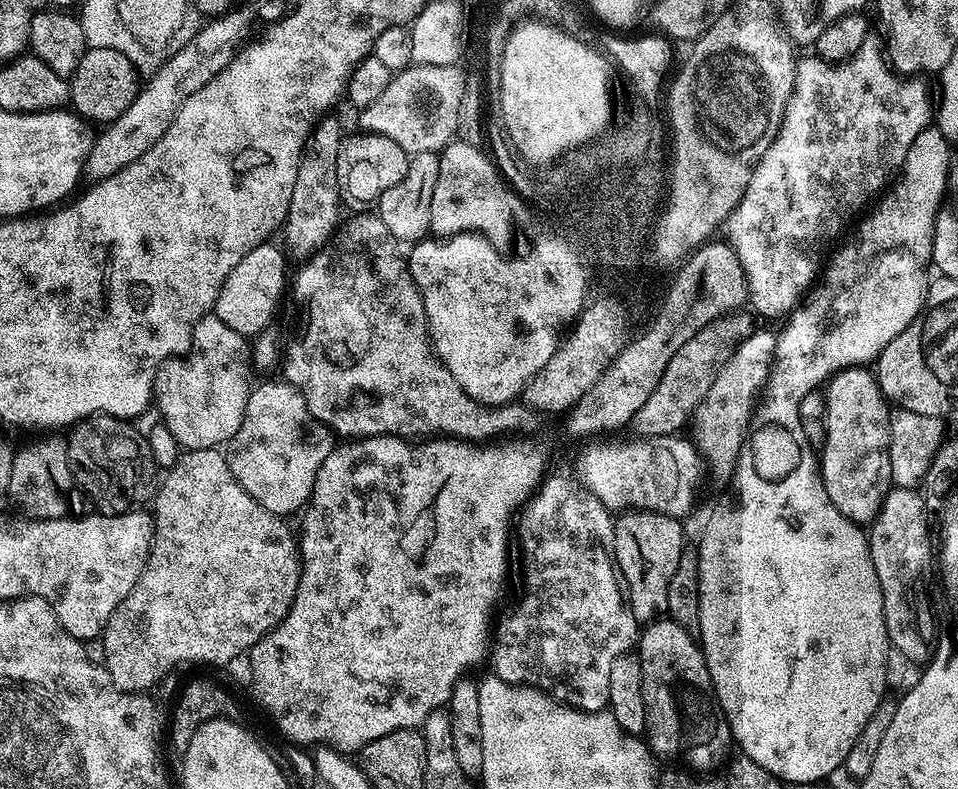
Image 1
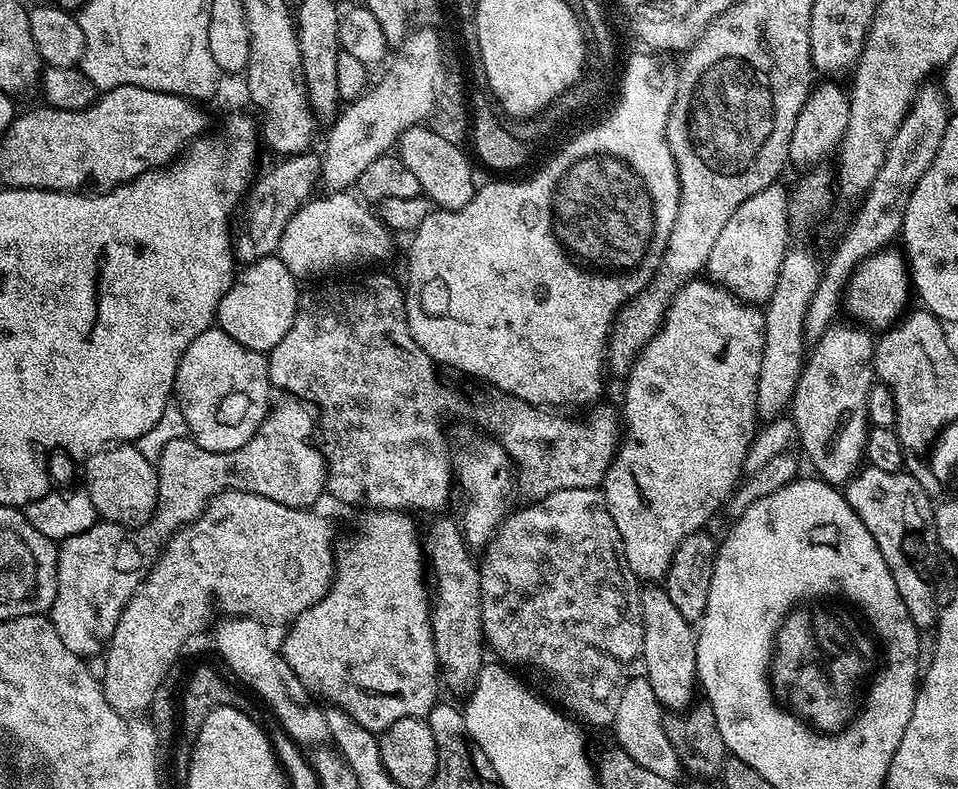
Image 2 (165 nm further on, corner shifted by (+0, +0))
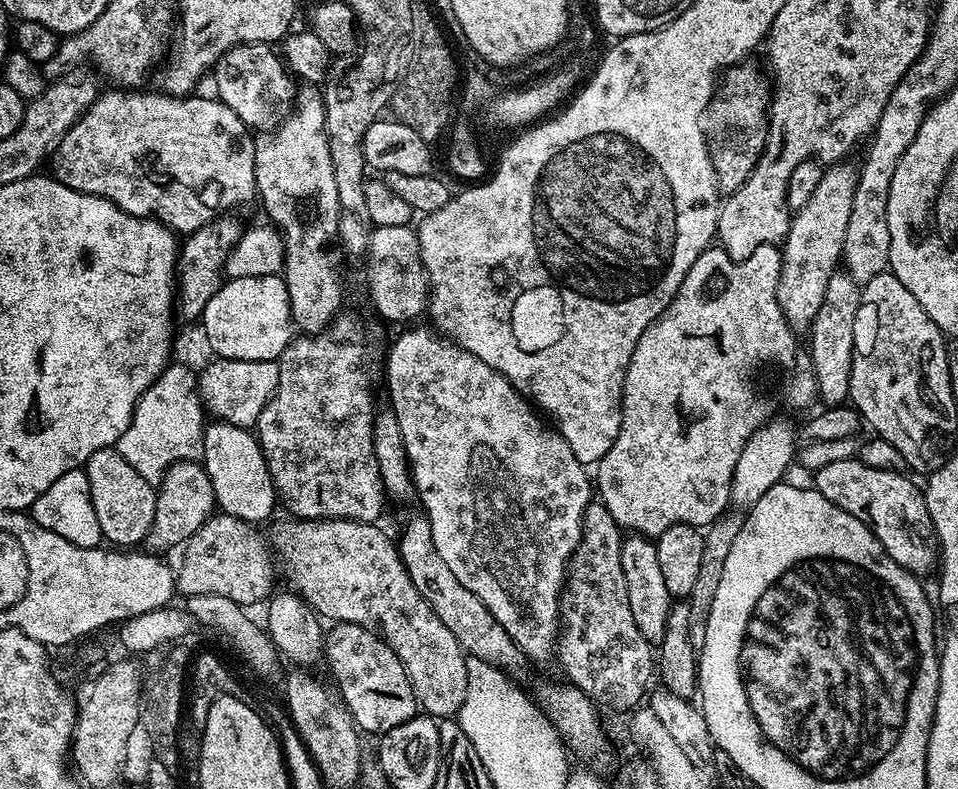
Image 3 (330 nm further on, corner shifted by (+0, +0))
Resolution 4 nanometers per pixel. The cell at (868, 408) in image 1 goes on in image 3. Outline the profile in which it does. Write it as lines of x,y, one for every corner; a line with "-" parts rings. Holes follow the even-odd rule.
837,270
826,282
826,296
822,306
812,320
812,356
810,367
816,378
819,399
828,406
840,406
848,400
848,383
852,369
852,351
854,350
854,314
858,314
861,285
847,271

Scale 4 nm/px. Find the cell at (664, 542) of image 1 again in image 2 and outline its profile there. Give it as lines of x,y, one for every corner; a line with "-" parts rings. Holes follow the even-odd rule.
693,278
683,284
676,292
676,297
664,315
660,329
650,338
650,342
640,351
640,357
628,372
624,384
624,412
622,408
622,443
616,449
612,465
606,470
602,491
604,501
610,510
610,518
614,518
614,526
618,526
618,534
622,534
622,546
626,550
626,562
630,570
634,570
637,580
641,582
660,582
670,570
670,562
674,558
674,550
690,534
701,531
704,524
716,511
727,505
729,496
736,491
745,471
744,459
748,456
748,447
753,442
758,428
756,411
756,395
758,394
758,378
762,370
762,354
764,353
764,313
757,305
746,304
743,300
729,292
728,289
712,283
707,278

